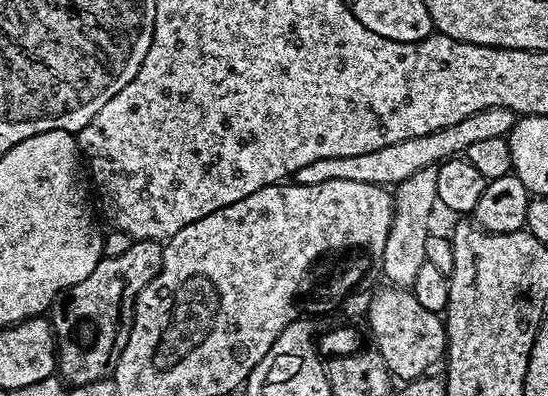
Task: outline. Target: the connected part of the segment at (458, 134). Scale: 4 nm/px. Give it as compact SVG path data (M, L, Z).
M508 108L481 110L477 114L469 114L469 118L461 118L461 122L453 122L453 126L445 126L441 130L417 138L405 138L405 142L393 142L393 146L385 146L369 154L309 162L309 166L301 166L301 170L295 172L293 180L297 184L316 184L326 180L352 180L394 186L400 184L405 178L417 174L417 170L438 166L444 160L466 153L467 148L473 146L473 142L485 142L488 138L506 136L515 125L516 119L516 113L509 111Z

